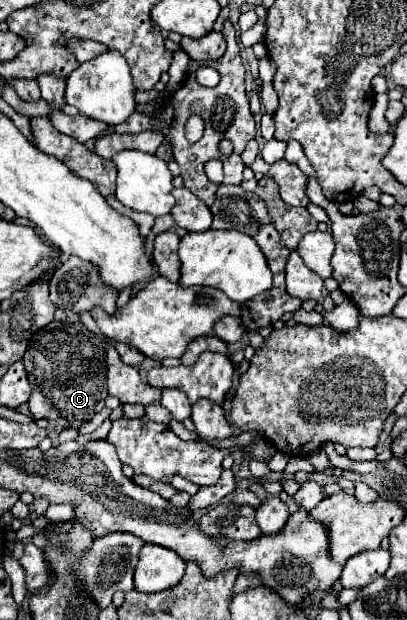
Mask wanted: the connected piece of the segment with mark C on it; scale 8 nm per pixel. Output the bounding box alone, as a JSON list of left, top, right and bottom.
[22,319,108,429]

